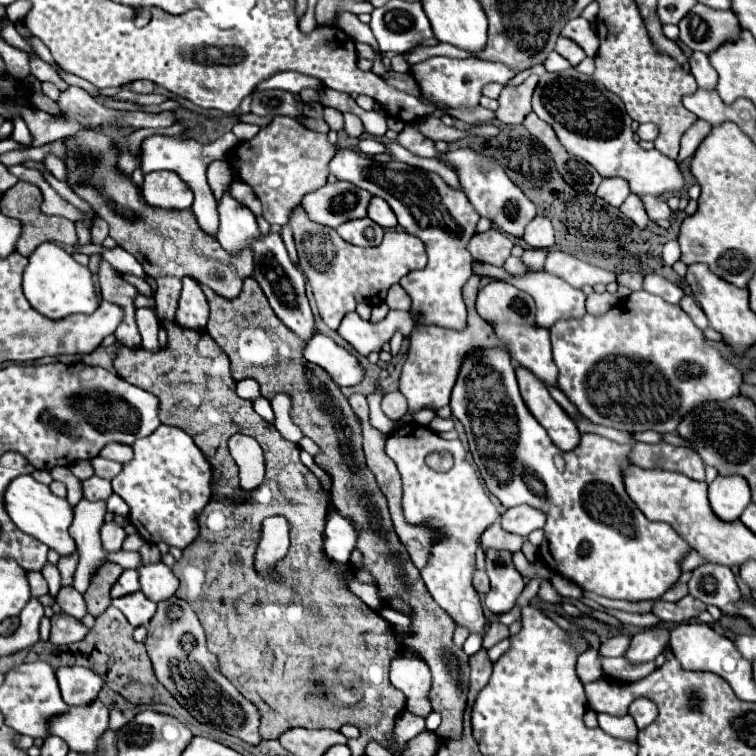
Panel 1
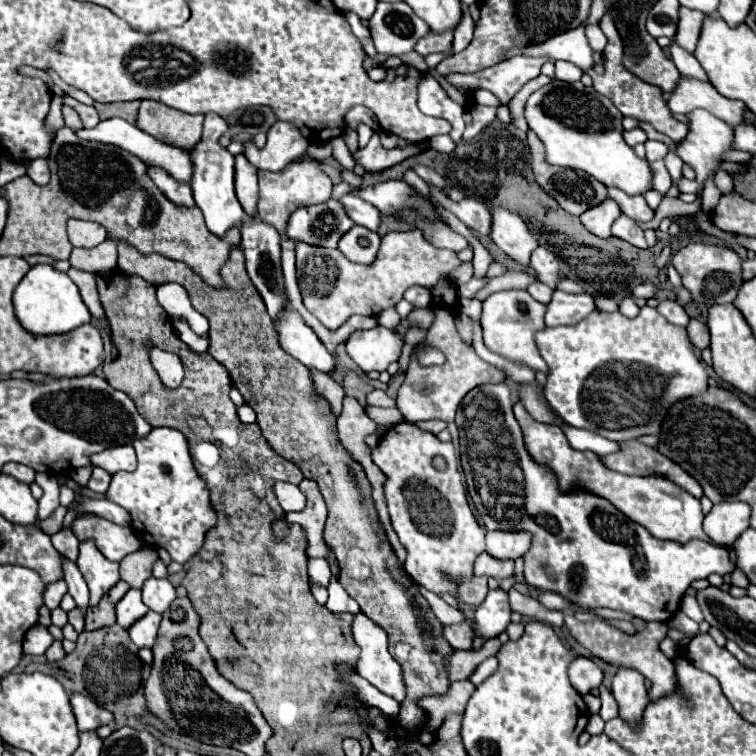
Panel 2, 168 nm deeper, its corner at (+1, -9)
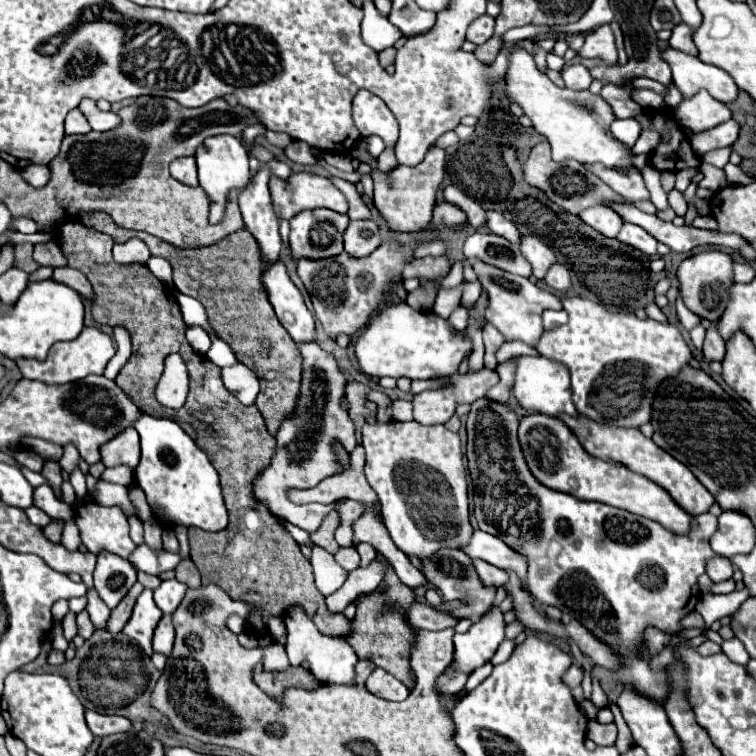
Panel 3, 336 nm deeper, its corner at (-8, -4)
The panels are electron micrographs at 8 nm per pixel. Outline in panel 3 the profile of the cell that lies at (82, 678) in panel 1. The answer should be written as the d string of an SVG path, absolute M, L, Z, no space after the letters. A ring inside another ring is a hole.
M87 710L85 712L85 720L89 730L95 736L109 736L109 734L117 734L117 732L129 732L131 730L131 722L123 716L109 716L109 714L99 714L95 710Z

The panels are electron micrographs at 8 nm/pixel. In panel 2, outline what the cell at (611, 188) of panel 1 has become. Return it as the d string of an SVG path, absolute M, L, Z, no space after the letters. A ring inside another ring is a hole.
M606 199L606 203L600 203L598 207L592 207L590 211L582 213L580 221L592 235L608 239L610 227L620 215L622 215L622 211L618 209L618 203L614 203L612 199Z

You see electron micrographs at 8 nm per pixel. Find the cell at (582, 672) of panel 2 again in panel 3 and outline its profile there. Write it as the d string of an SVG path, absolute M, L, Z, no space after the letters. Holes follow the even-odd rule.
M573 664L573 666L567 670L567 674L563 676L563 680L565 680L571 688L577 688L577 686L581 686L583 676L585 676L585 670L583 670L579 664Z

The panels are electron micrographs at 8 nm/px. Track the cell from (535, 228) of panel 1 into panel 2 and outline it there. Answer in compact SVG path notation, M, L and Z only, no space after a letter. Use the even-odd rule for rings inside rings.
M538 247L532 255L530 267L534 269L536 279L540 283L548 285L550 289L556 289L556 285L560 281L560 259L552 251L548 251L544 247Z

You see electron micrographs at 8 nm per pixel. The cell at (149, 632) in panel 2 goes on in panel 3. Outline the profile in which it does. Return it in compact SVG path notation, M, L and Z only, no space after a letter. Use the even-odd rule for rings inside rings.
M163 614L163 618L159 620L159 626L155 626L153 650L169 656L171 648L173 648L173 640L175 640L175 630L173 630L173 624L171 624L171 616Z

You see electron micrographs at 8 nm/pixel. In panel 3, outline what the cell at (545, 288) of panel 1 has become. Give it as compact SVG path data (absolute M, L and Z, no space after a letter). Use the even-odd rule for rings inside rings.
M547 310L547 314L543 316L543 326L551 328L555 324L563 324L567 322L567 312L565 310Z

